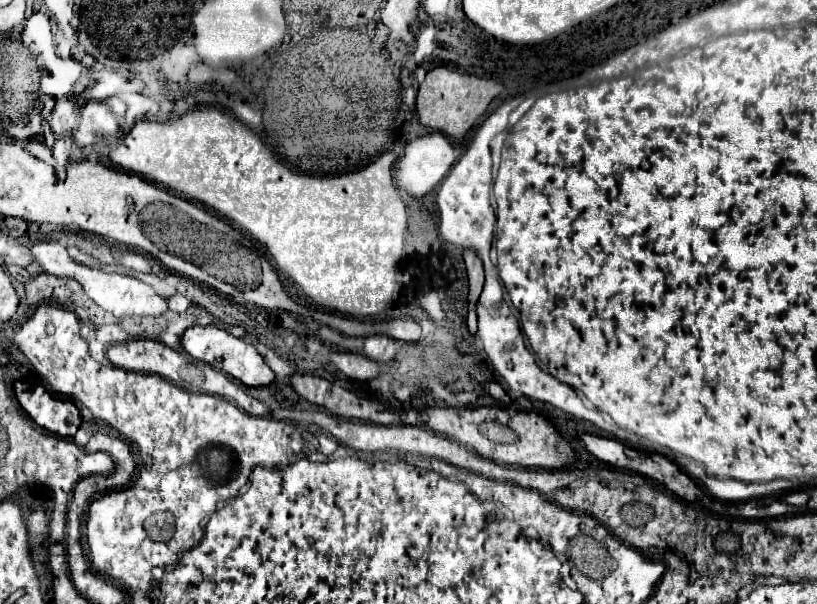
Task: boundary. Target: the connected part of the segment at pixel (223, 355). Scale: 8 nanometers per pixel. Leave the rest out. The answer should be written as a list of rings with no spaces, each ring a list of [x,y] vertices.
[[[193,326],[183,334],[183,350],[189,352],[195,360],[207,362],[219,370],[223,370],[225,374],[237,378],[239,382],[243,382],[245,386],[269,386],[275,380],[275,372],[267,366],[265,358],[257,352],[257,348],[241,338],[231,336],[227,330],[217,328],[217,326]]]

